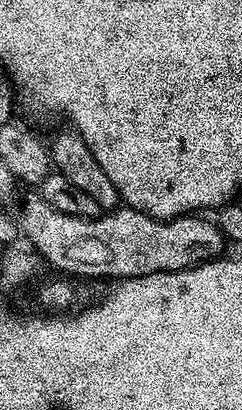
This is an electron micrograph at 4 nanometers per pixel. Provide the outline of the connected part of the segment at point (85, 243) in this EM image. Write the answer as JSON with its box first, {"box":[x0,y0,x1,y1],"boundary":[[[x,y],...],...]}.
{"box":[18,194,226,278],"boundary":[[[32,194],[24,200],[24,209],[18,215],[19,231],[23,239],[33,244],[35,255],[41,261],[53,264],[57,273],[76,276],[116,276],[115,278],[131,278],[149,276],[155,272],[181,272],[184,268],[195,268],[206,260],[215,260],[226,247],[224,236],[211,219],[203,220],[200,214],[175,216],[172,220],[155,220],[153,216],[142,214],[138,210],[121,206],[113,212],[95,216],[94,219],[78,218],[74,214],[62,214],[50,206],[38,194]]]}

